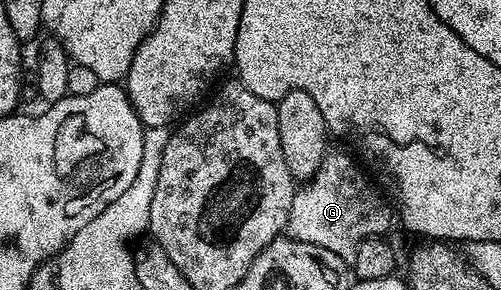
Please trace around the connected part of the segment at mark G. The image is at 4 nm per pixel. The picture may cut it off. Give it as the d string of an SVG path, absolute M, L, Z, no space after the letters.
M330 150L323 157L319 169L312 179L302 182L294 190L291 201L291 213L289 214L288 234L299 241L307 241L311 245L319 245L323 249L331 249L341 259L352 260L357 252L357 247L365 239L381 237L386 234L385 230L395 223L395 211L381 200L381 195L365 180L363 172L357 168L357 163L349 155L341 151Z

